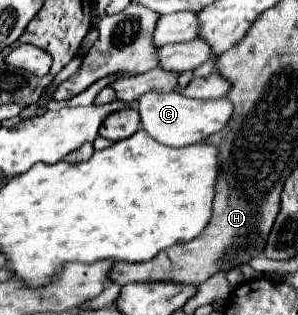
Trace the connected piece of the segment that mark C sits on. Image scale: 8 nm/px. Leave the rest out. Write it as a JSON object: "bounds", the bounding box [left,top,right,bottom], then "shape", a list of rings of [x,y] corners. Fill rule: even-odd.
{"bounds":[138,92,232,148],"shape":[[[148,92],[148,94],[140,96],[138,106],[140,106],[142,128],[156,142],[160,142],[164,146],[174,146],[174,148],[204,142],[210,134],[220,132],[232,116],[232,102],[228,98],[194,100],[194,98],[186,98],[182,94],[176,94],[176,92],[168,92],[168,94]]]}

